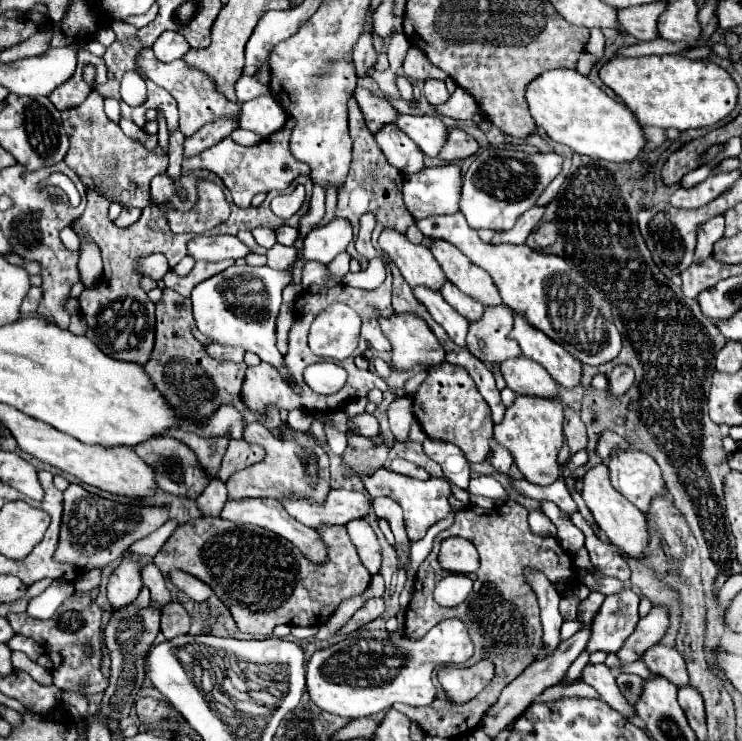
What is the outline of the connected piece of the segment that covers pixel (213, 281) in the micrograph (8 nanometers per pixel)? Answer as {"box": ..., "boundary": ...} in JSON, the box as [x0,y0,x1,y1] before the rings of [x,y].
{"box":[192,266,292,370],"boundary":[[[230,266],[224,272],[200,282],[192,290],[194,320],[202,334],[218,344],[242,346],[256,352],[264,362],[284,370],[284,356],[276,348],[276,316],[282,304],[282,288],[292,282],[292,274],[272,270],[270,266]]]}

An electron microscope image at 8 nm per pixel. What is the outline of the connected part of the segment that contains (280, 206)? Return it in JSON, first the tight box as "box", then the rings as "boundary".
{"box":[272,186,304,220],"boundary":[[[296,186],[292,194],[282,194],[272,200],[272,212],[282,220],[288,220],[302,208],[302,204],[304,204],[304,186]]]}

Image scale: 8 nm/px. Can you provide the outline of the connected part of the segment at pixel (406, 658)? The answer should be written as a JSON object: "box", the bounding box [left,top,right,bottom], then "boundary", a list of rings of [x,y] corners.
{"box":[306,620,474,718],"boundary":[[[442,620],[438,626],[434,626],[428,634],[424,634],[418,640],[412,640],[406,624],[402,622],[398,630],[390,632],[382,638],[348,638],[338,642],[336,646],[330,646],[326,650],[318,650],[310,662],[306,664],[306,686],[310,700],[316,702],[318,708],[344,716],[344,718],[362,718],[372,716],[378,712],[384,712],[392,708],[396,702],[408,704],[408,706],[430,706],[436,700],[436,686],[430,682],[430,674],[436,668],[436,664],[464,664],[474,654],[474,646],[470,642],[470,636],[466,634],[466,626],[458,620]]]}

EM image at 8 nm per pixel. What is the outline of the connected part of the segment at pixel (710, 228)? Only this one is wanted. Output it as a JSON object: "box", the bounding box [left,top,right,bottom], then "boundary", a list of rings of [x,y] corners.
{"box":[694,216,724,262],"boundary":[[[714,216],[706,224],[702,224],[700,232],[698,232],[698,246],[696,246],[694,262],[706,260],[710,256],[710,250],[712,250],[714,242],[720,236],[724,236],[724,218],[722,216]]]}

